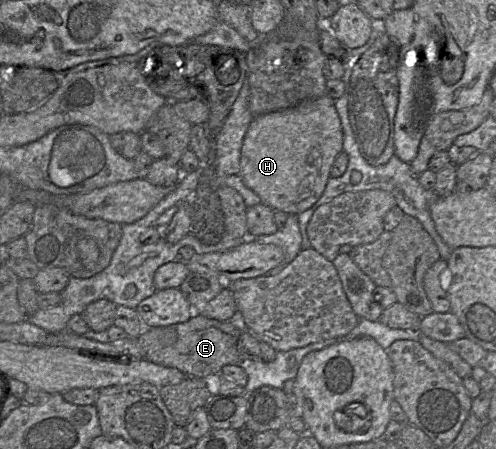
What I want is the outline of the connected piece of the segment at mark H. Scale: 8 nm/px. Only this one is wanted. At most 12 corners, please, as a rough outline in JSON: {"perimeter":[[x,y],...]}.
{"perimeter":[[332,98],[254,117],[239,175],[274,210],[313,206],[343,151]]}

